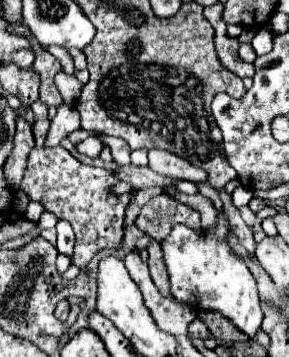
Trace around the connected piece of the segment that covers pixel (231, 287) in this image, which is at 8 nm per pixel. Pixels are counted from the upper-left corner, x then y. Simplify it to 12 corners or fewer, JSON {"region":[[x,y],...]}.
{"region":[[229,218],[161,242],[170,292],[247,336],[263,320],[257,282],[229,248]]}

